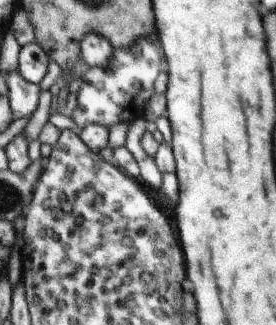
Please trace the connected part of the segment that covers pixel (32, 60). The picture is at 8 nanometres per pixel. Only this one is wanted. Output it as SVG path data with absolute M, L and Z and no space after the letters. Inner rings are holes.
M32 41L21 48L17 70L29 83L40 84L48 72L48 64L48 54L38 43Z

